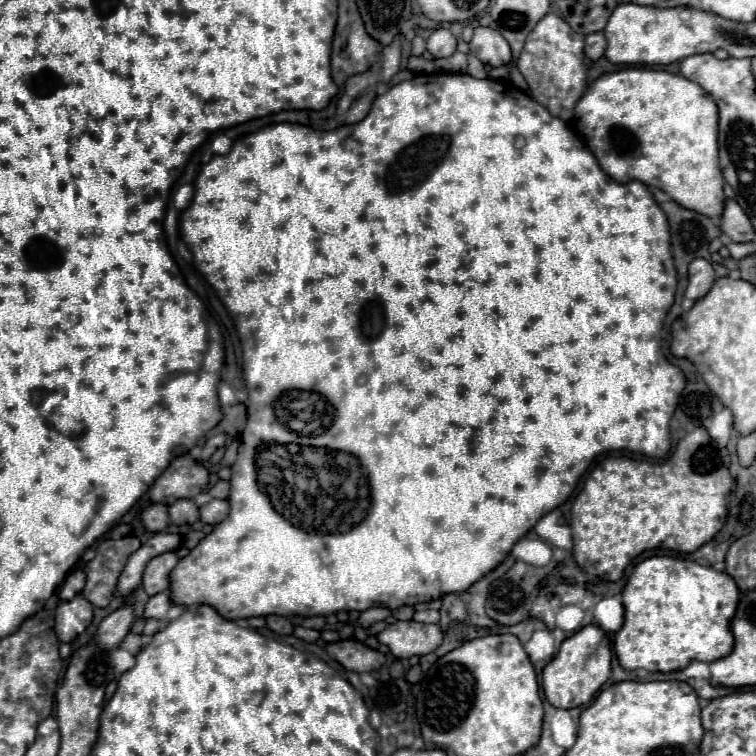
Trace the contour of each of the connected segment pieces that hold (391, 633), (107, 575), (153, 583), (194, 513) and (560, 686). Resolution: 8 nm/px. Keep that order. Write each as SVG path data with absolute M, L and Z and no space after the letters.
M409 620L389 624L383 632L377 634L377 640L381 644L387 644L393 656L411 658L433 652L441 644L443 632L439 624L419 624L415 620Z
M125 536L121 540L103 540L97 546L97 554L85 566L87 584L83 588L83 596L99 608L109 606L117 578L127 562L127 558L141 546L137 536Z
M165 552L161 556L155 556L143 574L143 590L153 596L159 592L167 592L169 590L169 574L171 570L177 566L179 558L175 552Z
M177 500L175 504L169 506L169 520L175 526L195 524L199 520L199 508L195 506L193 500Z
M583 626L575 634L563 640L557 656L543 668L541 684L543 684L543 694L545 698L555 706L555 708L577 708L589 704L599 688L609 680L611 676L611 646L609 638L599 626Z

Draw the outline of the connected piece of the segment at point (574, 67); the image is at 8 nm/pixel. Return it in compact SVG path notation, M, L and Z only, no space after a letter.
M547 14L527 36L525 48L517 60L517 70L525 76L533 100L545 104L545 108L549 108L549 112L553 112L553 116L561 120L573 118L575 102L585 90L587 66L583 62L583 42L585 36L573 32L573 28L569 28L563 18L559 18L557 14Z

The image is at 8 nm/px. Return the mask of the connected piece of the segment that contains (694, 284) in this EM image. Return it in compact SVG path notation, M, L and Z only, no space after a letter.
M697 258L689 264L689 286L685 290L685 296L691 300L699 300L709 292L713 282L715 282L715 272L711 262Z

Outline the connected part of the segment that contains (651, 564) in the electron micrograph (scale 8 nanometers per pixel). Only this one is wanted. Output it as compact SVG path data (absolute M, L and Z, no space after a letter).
M651 556L633 568L621 596L625 606L625 622L615 636L615 654L625 670L643 668L651 672L673 672L683 670L693 660L713 662L725 658L733 650L731 620L737 610L739 588L725 572L717 572L711 566L701 566L691 560Z

